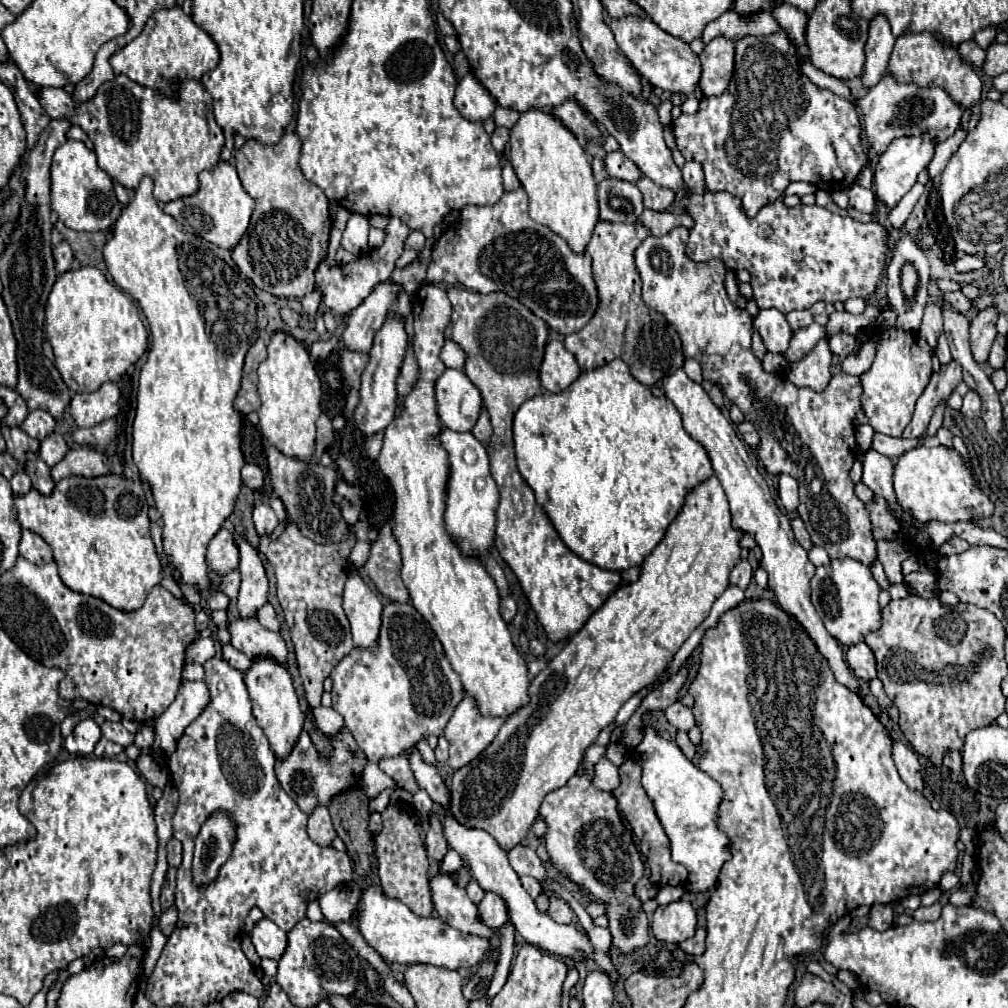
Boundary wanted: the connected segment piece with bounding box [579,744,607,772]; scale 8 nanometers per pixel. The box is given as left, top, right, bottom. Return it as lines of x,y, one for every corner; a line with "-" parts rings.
595,744
589,746
587,752
585,752
585,762
583,762
579,772
587,770
587,768
593,768
593,764
597,764
605,756
605,752
607,752
607,746
595,746

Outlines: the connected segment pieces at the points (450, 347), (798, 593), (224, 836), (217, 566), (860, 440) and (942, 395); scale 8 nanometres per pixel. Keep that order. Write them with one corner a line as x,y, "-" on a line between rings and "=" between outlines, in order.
447,340
447,342
443,344
439,358
443,360
443,364
445,364
447,368
457,368
457,370
459,370
459,368
463,368
463,364
465,364
465,352
463,352
455,342
451,342
451,340
=
677,370
673,376
663,380
663,388
665,388
665,396
675,404
675,408
681,414
683,420
683,428
685,432
697,440
709,454
711,466
715,476
719,478
729,504
731,504
731,514
733,514
733,526
743,530
745,534
755,534
755,540
759,544
759,548
763,550
763,558
761,558
761,566
767,570
769,574
769,586
777,596
777,602
781,604
781,608
785,612
789,612
791,616
797,618
797,622
807,630
807,634
811,636
811,640
815,642
815,646
819,648
819,652
827,658
835,678
845,684
847,688
851,688
853,692
861,694
857,680
853,678
843,650
837,644
837,640
825,630
823,620
819,618
819,614
815,612
815,606
811,604
811,586
809,580
815,574
815,566
813,562
807,558
807,550
803,550
797,540
793,538
793,530
789,524
789,516
783,514
771,492
769,486
765,482
765,478
759,474
757,466
751,462
747,448
743,444
743,440
737,438
731,422
723,416
723,412
711,402
711,398
707,396
707,392
693,382
683,370
=
215,812
201,828
195,844
193,878
195,884
215,880
219,866
229,858
235,840
235,828
227,812
=
221,528
215,538
209,542
207,548
207,560
211,566
211,572
227,574
239,566
239,548
235,544
233,530
=
869,424
859,426
857,432
855,432
855,436
857,436
857,444
863,444
863,448
869,448
873,434
875,434
875,430
873,430
=
959,364
941,366
939,372
935,372
931,376
931,382
927,384
925,392
919,396
917,406
915,406
915,412
913,412
913,418
907,424
907,428
901,434
901,438
917,438
917,436
923,436
923,432
925,432
925,428
927,428
931,416
933,416
935,406
939,402
949,400
951,392
957,388
959,382
963,382

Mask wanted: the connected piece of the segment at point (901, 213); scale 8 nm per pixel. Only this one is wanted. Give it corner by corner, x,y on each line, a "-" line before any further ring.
917,182
917,184
901,198
901,202
891,210
891,214
889,214
889,224
887,224
887,226
891,226
891,228
901,228
901,226
905,224
907,216
911,214
913,206
915,206
915,202
919,200
921,194
923,194
923,184

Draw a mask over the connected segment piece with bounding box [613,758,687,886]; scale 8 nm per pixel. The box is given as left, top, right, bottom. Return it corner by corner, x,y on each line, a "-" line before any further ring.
627,758
625,764
619,768
621,774
621,786
613,792
617,802
619,802
619,812
621,816
631,824
635,838
639,840
639,850
645,856
645,862
651,870
651,880
657,886
683,886
687,880
687,870
681,864
673,864
671,860
671,850
669,850
669,838
653,810
651,800
647,798
643,786
641,786
641,766
633,760

